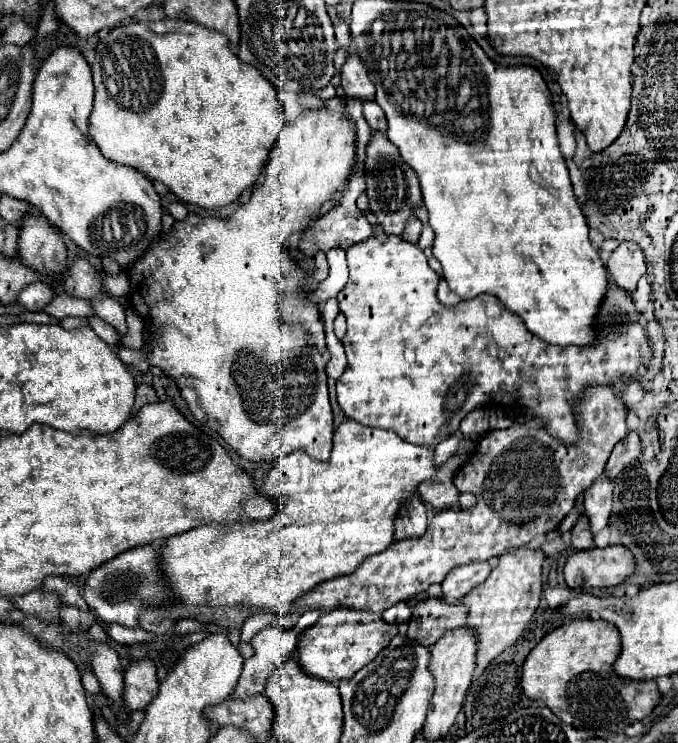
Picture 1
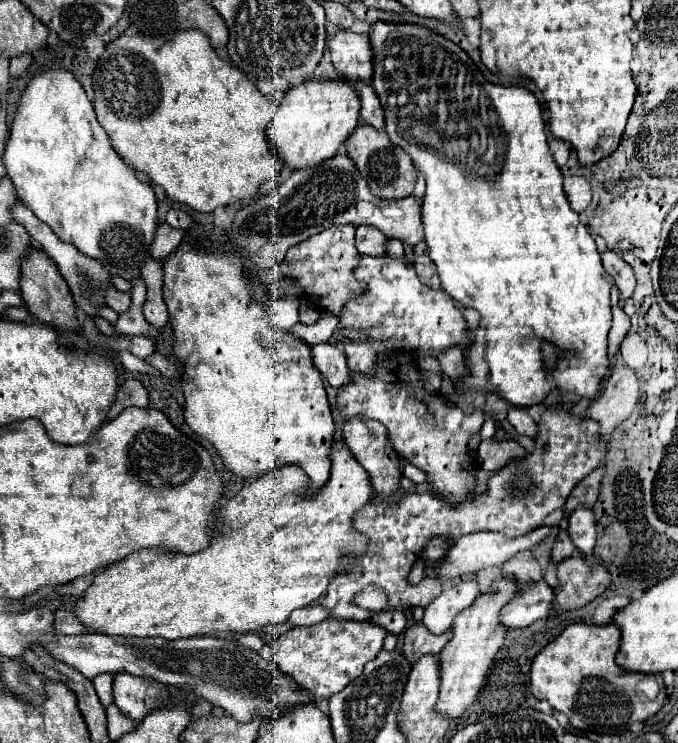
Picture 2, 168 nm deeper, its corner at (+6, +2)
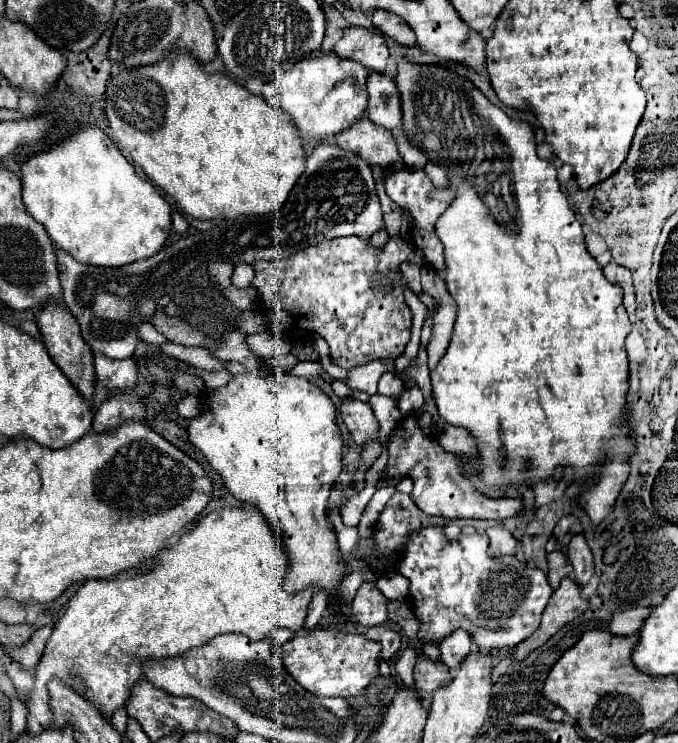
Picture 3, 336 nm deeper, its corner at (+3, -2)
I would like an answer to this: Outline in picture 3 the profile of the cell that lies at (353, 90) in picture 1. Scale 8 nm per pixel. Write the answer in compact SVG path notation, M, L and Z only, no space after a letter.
M348 26L344 36L336 42L334 52L340 58L360 62L362 66L384 72L388 64L388 46L380 34L362 26Z

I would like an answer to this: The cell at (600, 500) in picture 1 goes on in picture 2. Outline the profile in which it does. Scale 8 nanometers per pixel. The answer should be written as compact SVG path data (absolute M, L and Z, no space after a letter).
M575 510L569 516L569 528L567 530L569 530L571 542L581 552L581 556L587 556L593 552L595 538L597 538L593 510Z

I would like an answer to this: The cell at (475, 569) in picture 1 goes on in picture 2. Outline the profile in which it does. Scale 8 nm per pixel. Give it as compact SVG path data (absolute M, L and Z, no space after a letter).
M473 578L461 580L459 584L447 588L439 594L427 608L423 616L423 624L431 634L445 634L453 628L453 620L459 612L469 608L479 594L479 584Z

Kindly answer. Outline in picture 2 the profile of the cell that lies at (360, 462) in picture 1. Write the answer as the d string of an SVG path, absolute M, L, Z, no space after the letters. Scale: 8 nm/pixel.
M345 444L339 450L331 450L331 462L333 468L329 482L321 492L309 498L301 496L301 492L307 490L307 478L303 470L297 470L297 466L269 472L245 486L217 510L217 520L223 528L213 532L211 544L201 552L183 556L161 550L141 550L111 564L103 572L95 574L93 584L73 606L73 614L83 626L97 634L131 638L159 636L165 640L211 636L221 632L245 634L285 624L293 610L305 608L325 594L339 566L359 560L361 550L365 550L365 536L353 532L351 518L369 502L369 474Z

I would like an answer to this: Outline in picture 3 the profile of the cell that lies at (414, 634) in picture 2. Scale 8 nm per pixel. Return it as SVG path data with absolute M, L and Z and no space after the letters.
M418 654L416 664L414 664L414 680L418 686L418 692L424 700L432 698L432 692L440 686L446 686L450 676L450 668L444 666L442 660L430 660L424 654Z

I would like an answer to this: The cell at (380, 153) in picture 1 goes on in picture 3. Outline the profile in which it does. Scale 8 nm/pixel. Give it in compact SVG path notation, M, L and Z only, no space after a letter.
M360 118L354 126L338 134L336 142L344 150L352 150L354 154L360 154L360 158L364 158L368 164L388 166L394 162L402 162L392 132L372 124L366 118Z

